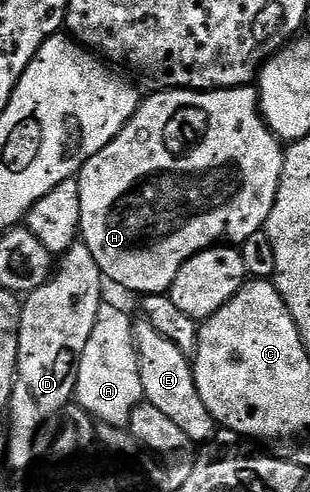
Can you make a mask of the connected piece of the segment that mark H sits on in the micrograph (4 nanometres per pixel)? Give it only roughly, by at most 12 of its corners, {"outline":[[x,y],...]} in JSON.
{"outline":[[258,89],[154,90],[78,173],[103,277],[169,293],[276,202]]}

